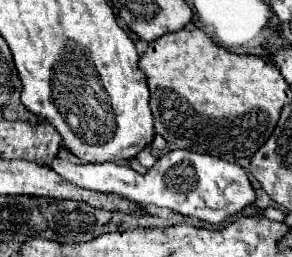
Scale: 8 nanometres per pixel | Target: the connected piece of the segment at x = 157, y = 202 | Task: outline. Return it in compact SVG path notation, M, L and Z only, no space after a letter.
M172 150L164 154L144 176L134 172L130 166L114 162L76 164L70 160L54 158L50 168L76 186L100 192L116 192L134 202L170 208L178 214L198 218L208 224L222 224L228 216L242 212L256 200L254 188L250 188L250 180L238 164L188 150Z

